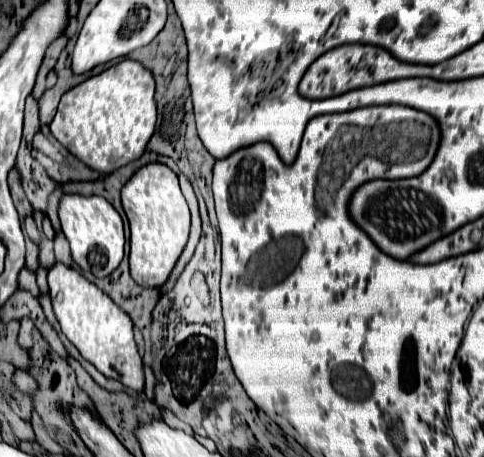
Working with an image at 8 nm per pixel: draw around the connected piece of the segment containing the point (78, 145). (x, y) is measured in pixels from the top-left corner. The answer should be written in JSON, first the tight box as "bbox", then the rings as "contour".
{"bbox":[51,59,157,175],"contour":[[[125,59],[67,91],[51,121],[51,133],[89,169],[109,175],[145,153],[157,123],[153,93],[155,81],[151,71],[137,61]]]}

